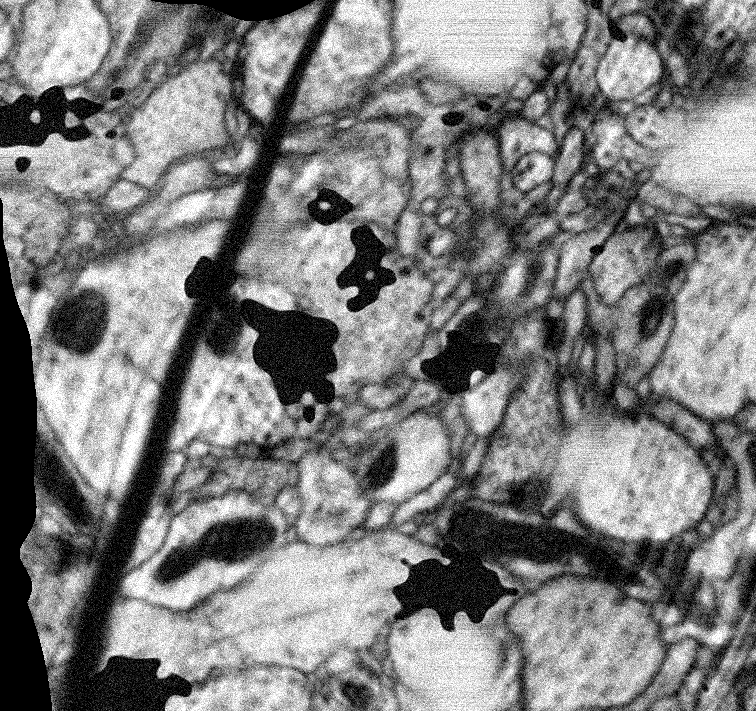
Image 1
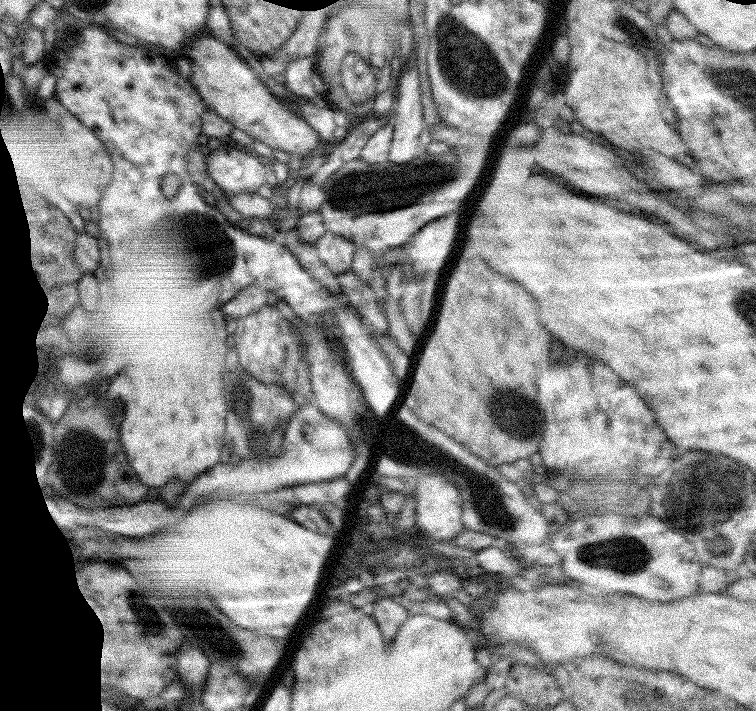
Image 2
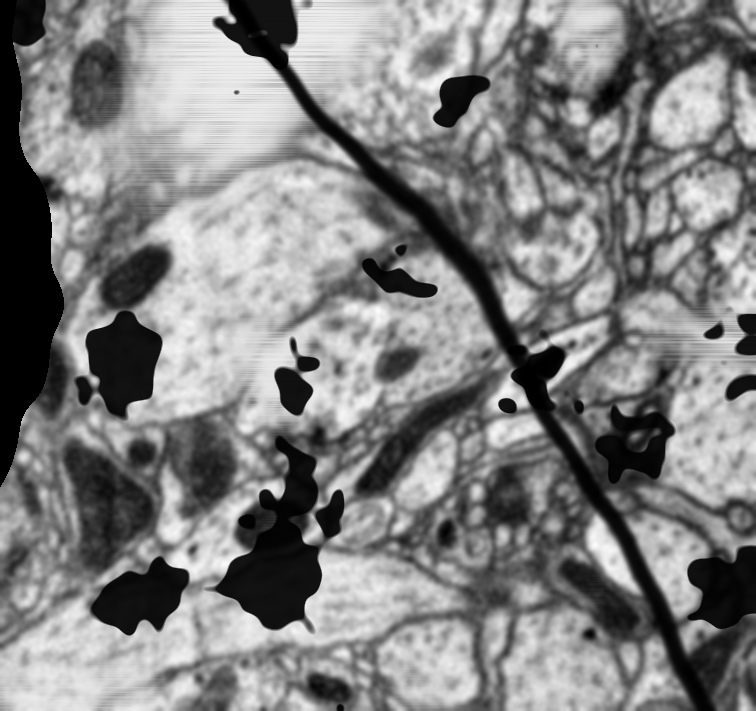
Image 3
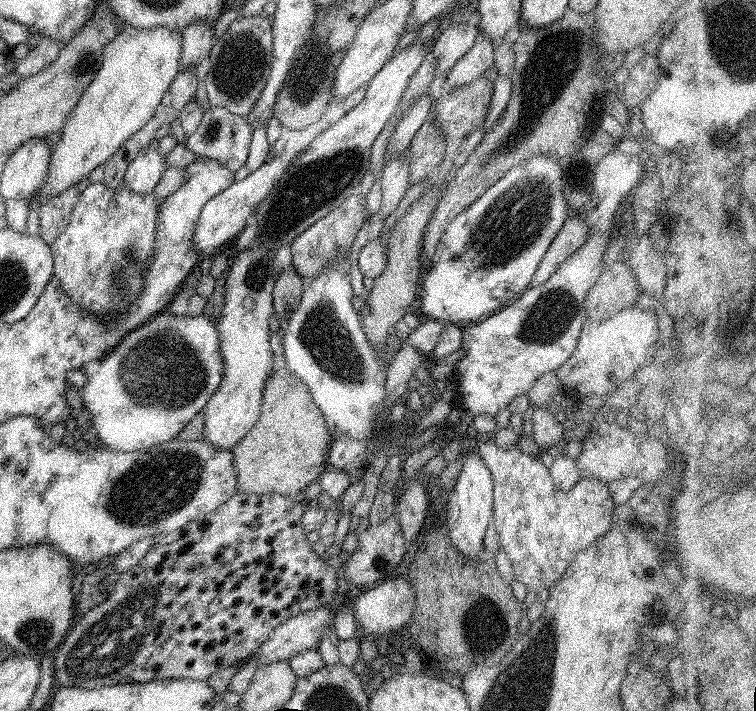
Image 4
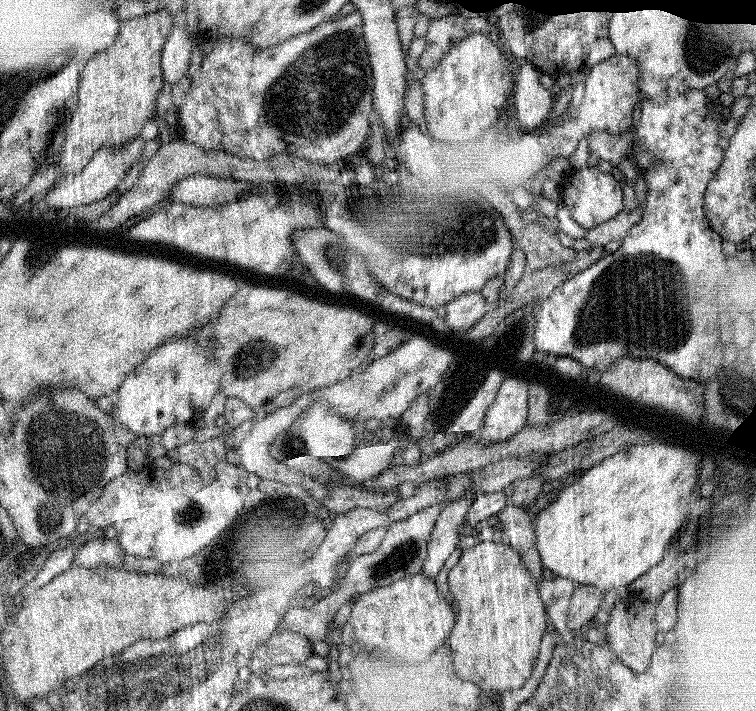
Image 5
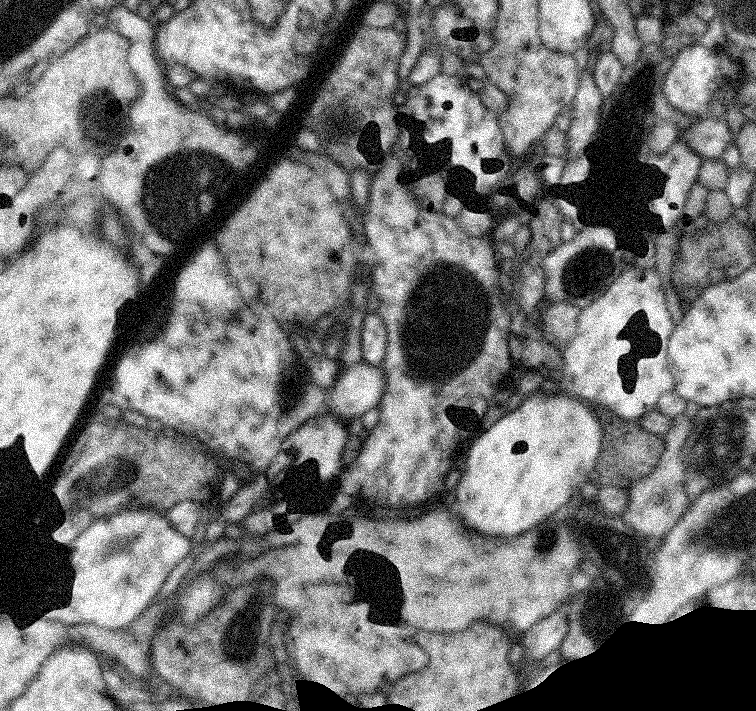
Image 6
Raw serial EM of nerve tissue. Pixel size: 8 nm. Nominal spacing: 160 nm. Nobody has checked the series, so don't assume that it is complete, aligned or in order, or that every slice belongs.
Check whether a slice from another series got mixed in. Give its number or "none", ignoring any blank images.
4

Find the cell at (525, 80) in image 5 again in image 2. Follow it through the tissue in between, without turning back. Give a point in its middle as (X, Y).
(322, 120)

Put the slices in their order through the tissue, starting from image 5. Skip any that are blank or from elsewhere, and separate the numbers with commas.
5, 2, 3, 1, 6

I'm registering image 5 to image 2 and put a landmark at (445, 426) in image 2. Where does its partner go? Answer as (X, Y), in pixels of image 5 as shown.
(318, 370)

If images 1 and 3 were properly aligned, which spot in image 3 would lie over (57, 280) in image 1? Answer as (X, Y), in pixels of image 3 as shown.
(101, 246)

